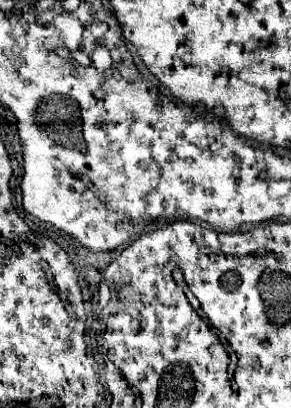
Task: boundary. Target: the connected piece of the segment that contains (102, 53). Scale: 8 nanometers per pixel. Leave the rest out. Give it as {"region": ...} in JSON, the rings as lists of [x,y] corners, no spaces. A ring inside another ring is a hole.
{"region":[[[97,45],[91,56],[93,65],[101,72],[105,72],[112,64],[109,50],[101,45]]]}

